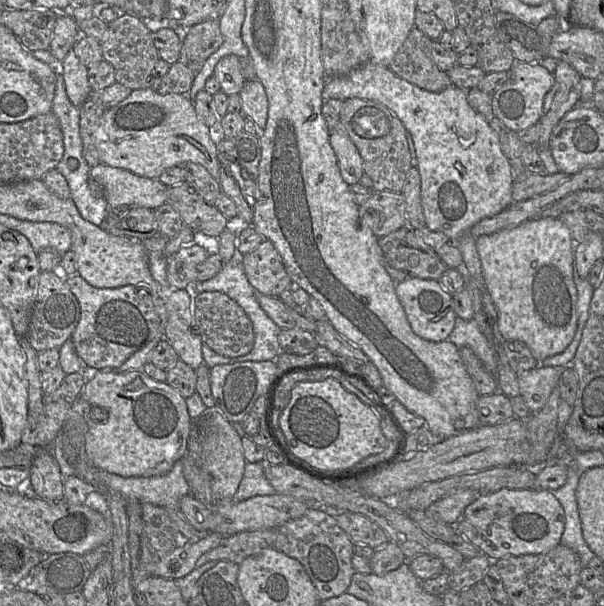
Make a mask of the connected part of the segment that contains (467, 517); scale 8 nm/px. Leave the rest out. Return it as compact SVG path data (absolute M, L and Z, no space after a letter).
M508 489L482 494L468 505L456 524L456 532L466 537L492 562L506 556L541 554L561 542L565 516L552 491Z

